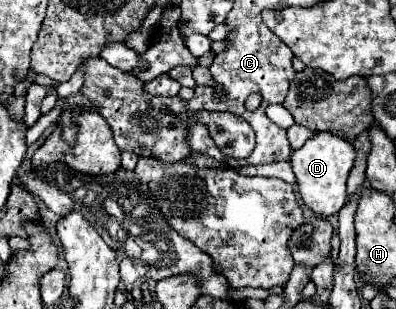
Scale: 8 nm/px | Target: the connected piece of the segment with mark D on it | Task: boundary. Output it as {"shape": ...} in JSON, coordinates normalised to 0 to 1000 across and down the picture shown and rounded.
{"shape":[[[801,427],[785,453],[770,460],[765,479],[745,485],[735,505],[735,537],[750,570],[750,602],[760,647],[775,673],[790,680],[795,699],[831,706],[861,680],[876,654],[876,576],[896,524],[896,485],[886,460],[851,447],[831,427]]]}

